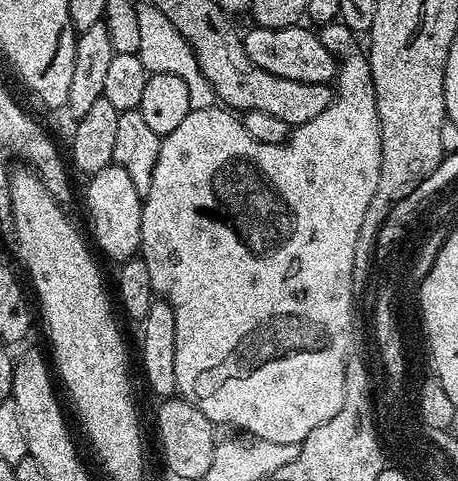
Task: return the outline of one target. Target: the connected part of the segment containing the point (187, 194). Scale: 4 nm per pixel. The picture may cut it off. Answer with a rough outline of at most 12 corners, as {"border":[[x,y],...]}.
{"border":[[367,52],[322,115],[162,138],[139,256],[176,393],[299,445],[344,405],[378,191]]}

